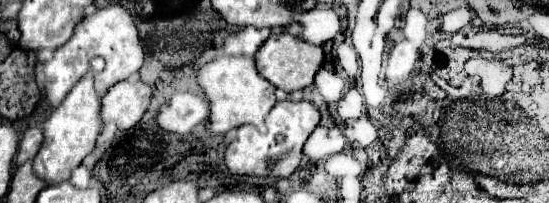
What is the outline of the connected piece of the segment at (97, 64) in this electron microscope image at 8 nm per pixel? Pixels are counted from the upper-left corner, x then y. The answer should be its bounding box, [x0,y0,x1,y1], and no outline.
[32,57,104,185]

